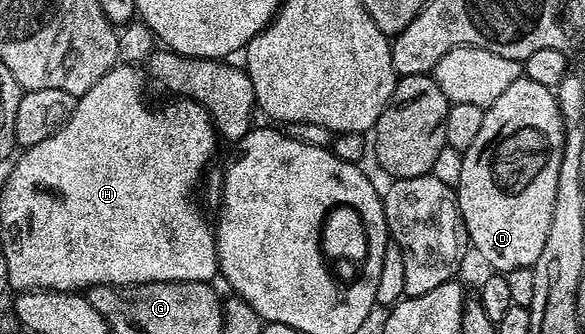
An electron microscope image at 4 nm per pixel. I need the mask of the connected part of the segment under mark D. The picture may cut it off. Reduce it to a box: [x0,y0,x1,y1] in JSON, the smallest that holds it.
[455,78,565,274]

